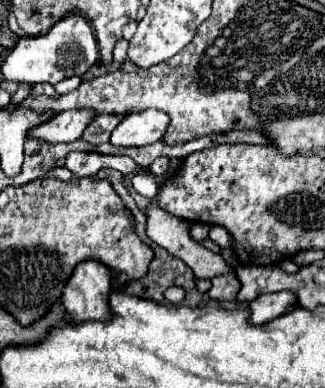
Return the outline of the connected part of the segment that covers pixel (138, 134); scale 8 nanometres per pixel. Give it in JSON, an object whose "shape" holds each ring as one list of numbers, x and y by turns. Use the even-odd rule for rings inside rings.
{"shape":[[147,109,127,115,121,125,111,133,111,143,117,147,143,147,159,141,169,125,169,117,163,111]]}

